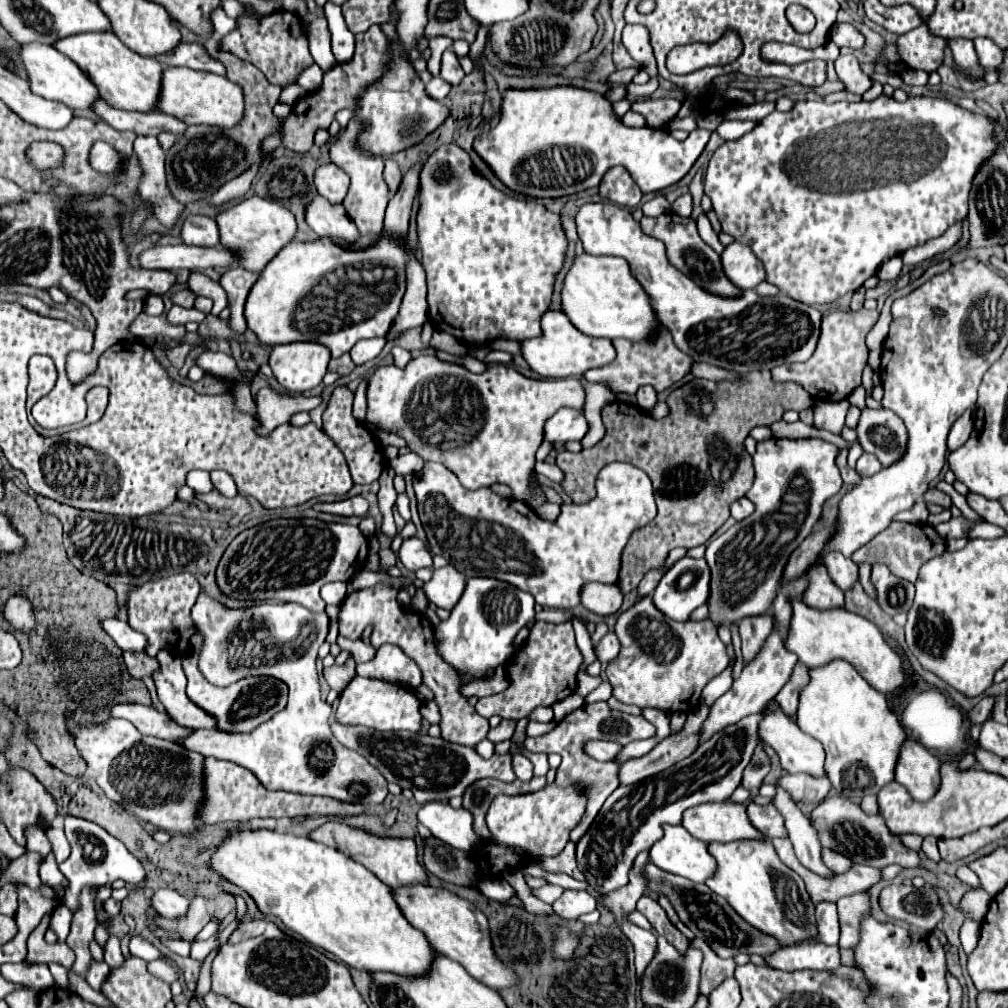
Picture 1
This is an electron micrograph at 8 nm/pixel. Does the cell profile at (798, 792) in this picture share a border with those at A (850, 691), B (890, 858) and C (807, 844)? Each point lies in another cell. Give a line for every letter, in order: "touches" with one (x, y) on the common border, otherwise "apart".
A: touches (830, 782)
B: touches (822, 800)
C: touches (789, 793)

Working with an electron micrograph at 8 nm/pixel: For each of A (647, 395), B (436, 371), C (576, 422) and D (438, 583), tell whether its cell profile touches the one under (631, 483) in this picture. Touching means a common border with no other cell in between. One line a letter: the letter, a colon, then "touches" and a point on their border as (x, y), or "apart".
A: apart
B: touches (456, 476)
C: apart
D: touches (457, 569)

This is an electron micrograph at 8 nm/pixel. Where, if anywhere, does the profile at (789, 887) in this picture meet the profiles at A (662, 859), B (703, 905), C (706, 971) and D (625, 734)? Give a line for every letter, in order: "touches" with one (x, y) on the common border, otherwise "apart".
A: touches (715, 861)
B: touches (741, 916)
C: apart
D: apart

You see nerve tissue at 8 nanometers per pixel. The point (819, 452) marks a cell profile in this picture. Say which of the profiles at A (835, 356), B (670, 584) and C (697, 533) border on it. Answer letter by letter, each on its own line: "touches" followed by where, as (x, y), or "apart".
A: apart
B: touches (710, 578)
C: touches (754, 475)

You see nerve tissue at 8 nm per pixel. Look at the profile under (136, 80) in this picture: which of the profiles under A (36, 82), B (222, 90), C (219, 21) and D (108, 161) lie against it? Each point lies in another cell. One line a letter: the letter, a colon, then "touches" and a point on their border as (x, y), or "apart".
A: touches (80, 68)
B: touches (160, 87)
C: apart
D: apart

